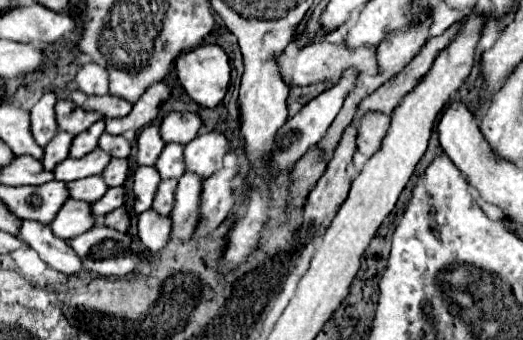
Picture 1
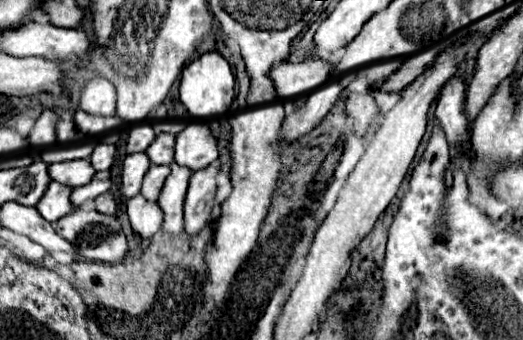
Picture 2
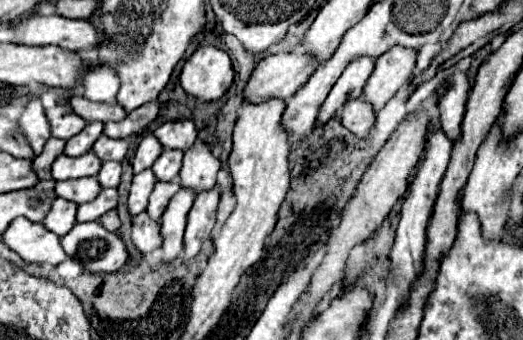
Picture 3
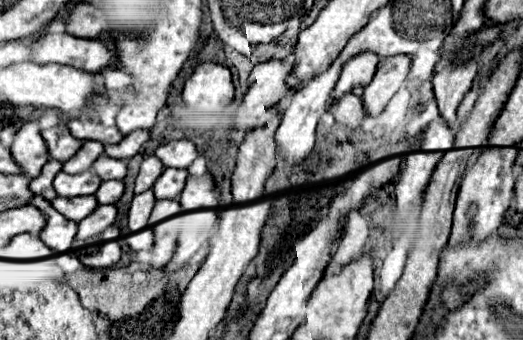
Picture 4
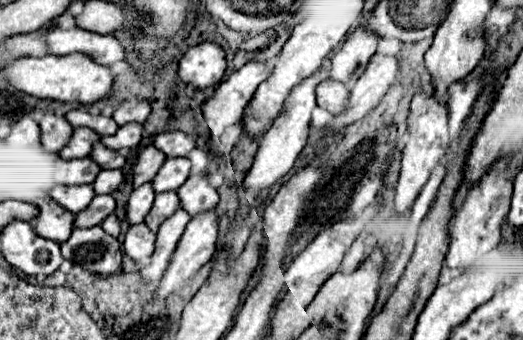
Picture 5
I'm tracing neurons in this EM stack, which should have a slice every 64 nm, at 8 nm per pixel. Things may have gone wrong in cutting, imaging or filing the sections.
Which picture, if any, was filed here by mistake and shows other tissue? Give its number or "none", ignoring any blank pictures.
none

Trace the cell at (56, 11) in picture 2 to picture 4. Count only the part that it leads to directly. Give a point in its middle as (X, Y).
(85, 21)

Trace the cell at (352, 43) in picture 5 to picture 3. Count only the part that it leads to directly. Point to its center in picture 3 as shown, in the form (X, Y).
(350, 86)

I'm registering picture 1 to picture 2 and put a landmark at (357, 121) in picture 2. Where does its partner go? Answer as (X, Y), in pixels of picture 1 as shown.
(359, 134)

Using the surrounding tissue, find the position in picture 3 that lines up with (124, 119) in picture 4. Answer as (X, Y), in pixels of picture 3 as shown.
(122, 100)

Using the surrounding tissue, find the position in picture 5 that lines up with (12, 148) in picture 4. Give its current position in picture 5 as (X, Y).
(14, 136)

